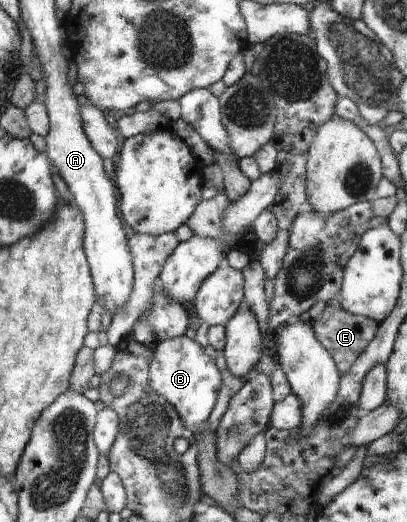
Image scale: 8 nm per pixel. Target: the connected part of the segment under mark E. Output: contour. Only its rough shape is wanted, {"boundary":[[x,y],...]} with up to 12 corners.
{"boundary":[[335,294],[312,320],[343,378],[379,322],[341,308]]}

